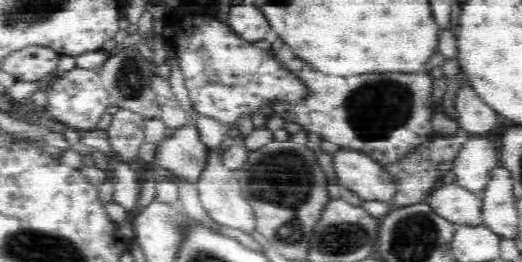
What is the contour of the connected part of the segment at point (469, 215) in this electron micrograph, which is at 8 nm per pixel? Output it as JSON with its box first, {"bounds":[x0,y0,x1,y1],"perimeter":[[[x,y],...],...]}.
{"bounds":[426,182,482,225],"perimeter":[[[452,182],[432,191],[426,202],[437,215],[449,221],[457,222],[459,225],[481,225],[482,192],[471,192]]]}

